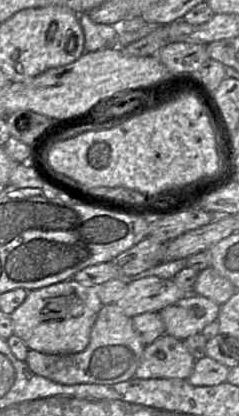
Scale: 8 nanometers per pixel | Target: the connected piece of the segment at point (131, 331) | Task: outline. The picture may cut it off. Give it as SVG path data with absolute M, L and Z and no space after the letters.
M107 304L98 313L91 331L90 342L83 352L49 355L29 350L25 362L33 373L59 384L114 385L135 377L145 347L132 325L132 318L125 315L117 304Z

